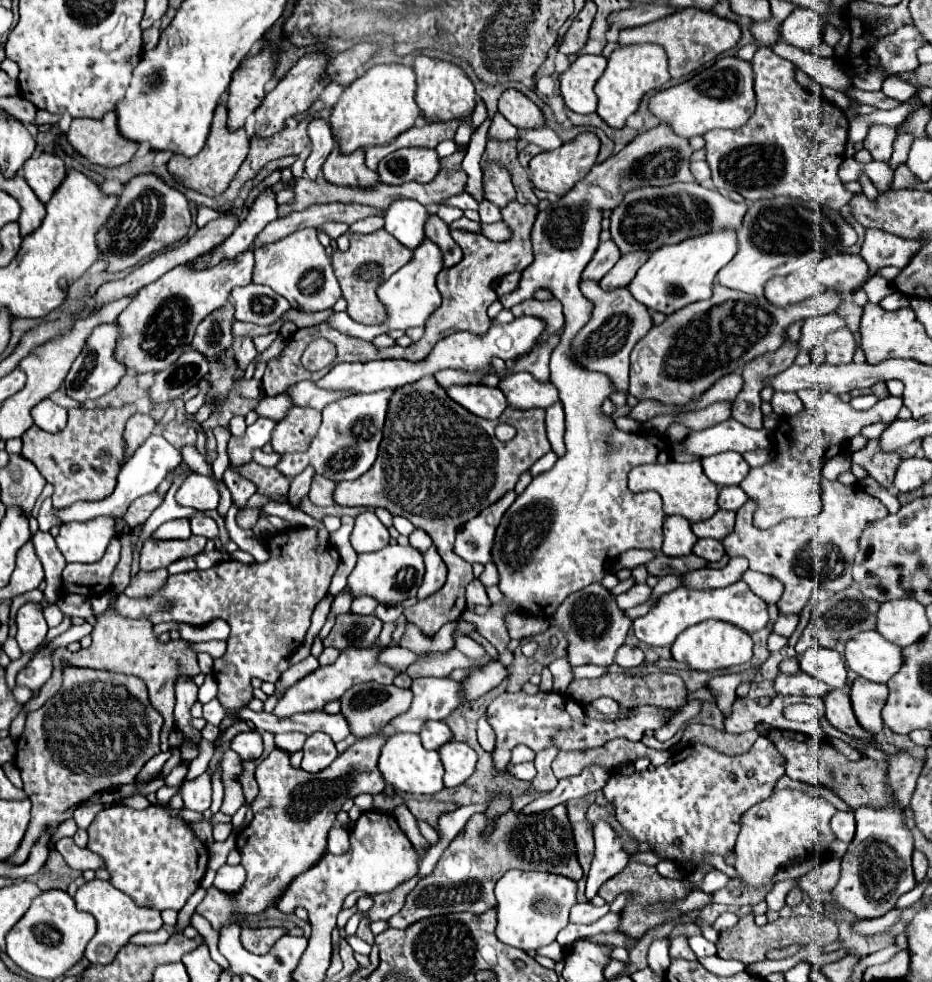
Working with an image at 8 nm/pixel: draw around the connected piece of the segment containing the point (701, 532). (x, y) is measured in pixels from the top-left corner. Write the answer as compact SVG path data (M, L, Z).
M717 511L711 519L693 523L693 531L697 537L711 537L711 539L723 539L727 537L735 527L735 513L731 511Z

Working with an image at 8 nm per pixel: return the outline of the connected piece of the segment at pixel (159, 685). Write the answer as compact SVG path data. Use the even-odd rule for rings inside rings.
M111 607L101 617L97 617L97 623L93 627L91 637L93 637L93 643L89 649L81 649L77 653L71 653L69 649L61 647L61 649L53 651L53 675L51 675L51 679L41 687L38 695L30 699L23 708L28 712L37 710L59 691L63 659L67 659L69 663L73 663L77 667L91 667L91 669L99 669L99 671L135 675L135 677L145 681L145 685L149 689L151 705L155 705L155 709L159 709L161 717L165 719L160 734L160 750L168 751L171 748L169 733L175 727L175 691L173 691L175 679L179 675L189 675L189 677L194 678L201 673L197 654L190 647L187 647L187 641L183 641L183 639L171 640L167 645L159 643L151 631L149 619L145 619L145 617L143 619L125 619L125 617L119 617Z

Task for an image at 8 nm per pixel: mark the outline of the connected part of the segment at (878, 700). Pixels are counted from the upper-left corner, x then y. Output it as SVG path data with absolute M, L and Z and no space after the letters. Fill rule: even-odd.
M857 677L851 685L851 705L859 725L871 735L875 743L885 739L881 709L887 701L887 685Z

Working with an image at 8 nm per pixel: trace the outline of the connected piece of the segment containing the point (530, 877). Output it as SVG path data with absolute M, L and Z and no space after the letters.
M507 871L495 885L495 897L497 897L497 937L499 941L531 951L539 949L543 945L549 945L555 941L557 933L569 923L569 909L575 905L575 891L577 885L569 877L555 875L555 873L543 873L543 871Z

